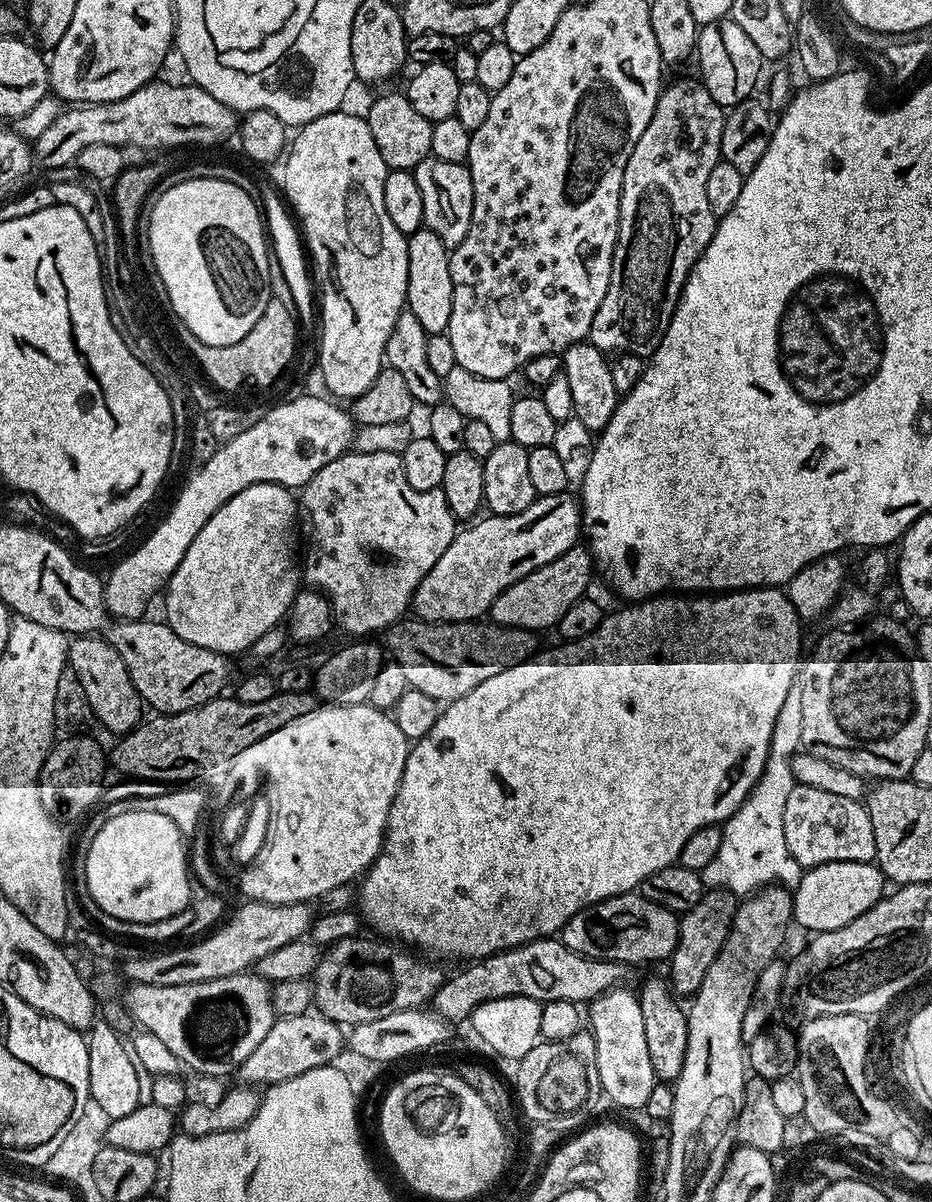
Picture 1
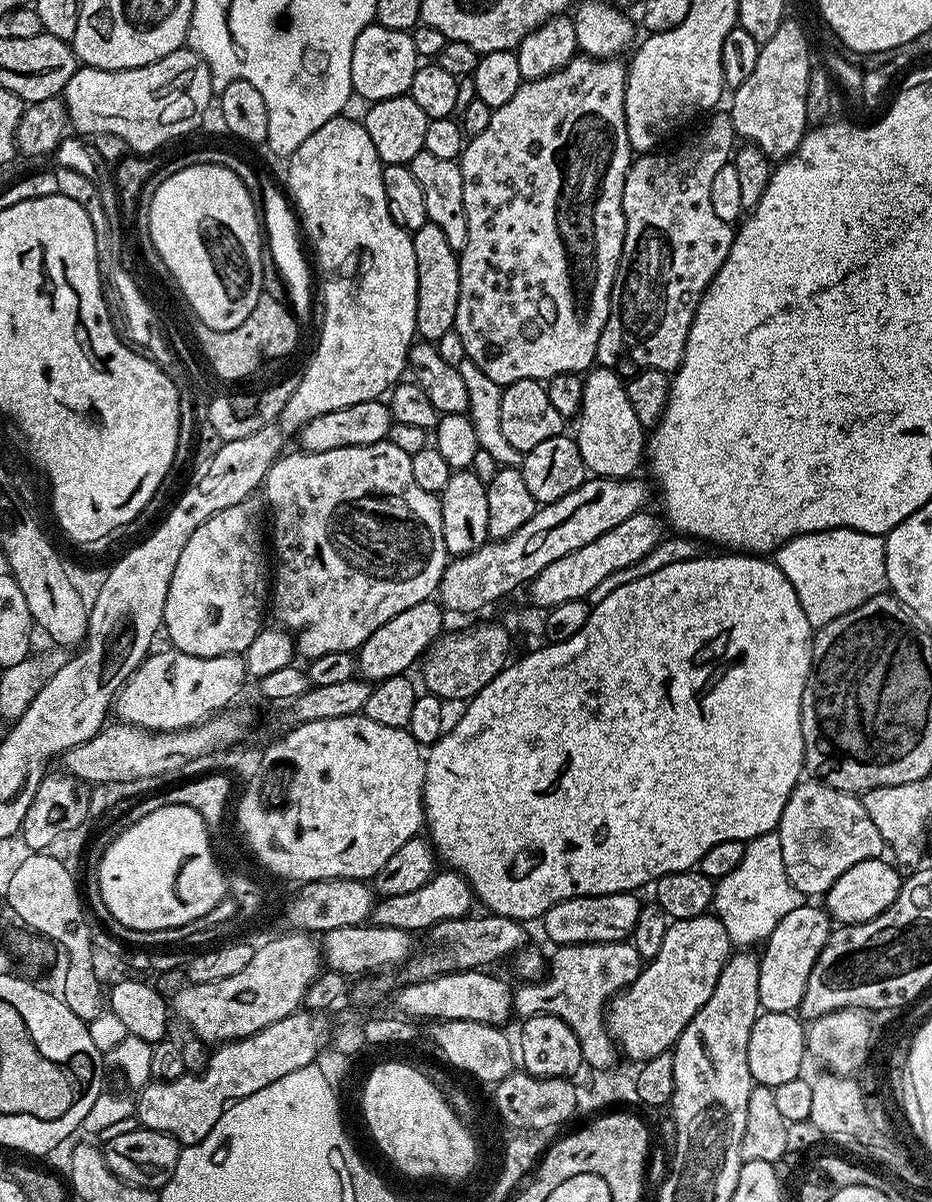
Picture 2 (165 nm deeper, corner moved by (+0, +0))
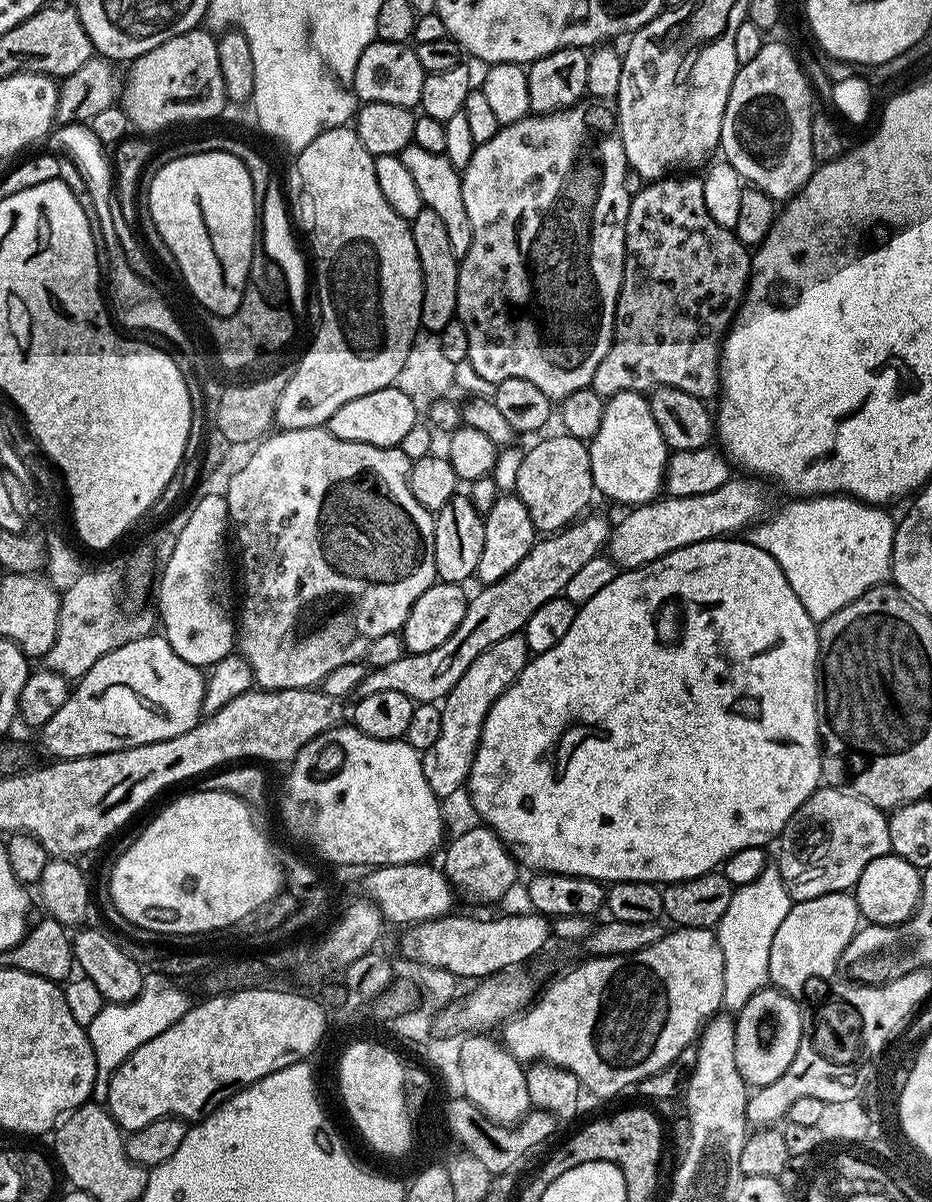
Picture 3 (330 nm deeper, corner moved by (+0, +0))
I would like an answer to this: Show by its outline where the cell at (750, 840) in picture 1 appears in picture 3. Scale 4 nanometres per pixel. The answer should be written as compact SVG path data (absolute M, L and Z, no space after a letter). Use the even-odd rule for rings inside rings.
M776 866L764 868L754 882L741 884L733 891L730 907L726 909L726 914L722 914L714 929L722 946L723 1007L729 1008L729 1013L738 1014L742 1006L746 1006L746 1002L750 1002L750 998L769 983L770 946L774 942L774 934L778 934L778 926L782 926L786 914L790 914L793 903L786 882Z

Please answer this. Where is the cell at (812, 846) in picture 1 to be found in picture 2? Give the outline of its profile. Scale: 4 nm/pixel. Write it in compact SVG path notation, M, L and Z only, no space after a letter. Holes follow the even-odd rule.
M815 778L801 779L786 802L786 810L782 810L780 819L780 841L782 842L782 862L786 862L786 874L790 882L805 898L820 898L825 892L858 862L875 860L883 857L886 845L882 834L870 822L870 814L866 814L864 801L859 795L831 788L829 784L821 784Z

